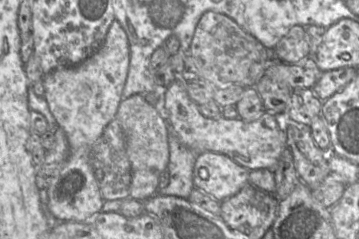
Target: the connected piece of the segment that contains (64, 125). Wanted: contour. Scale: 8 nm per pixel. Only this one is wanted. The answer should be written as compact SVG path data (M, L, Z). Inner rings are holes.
M114 19L100 48L75 66L55 69L43 76L44 98L58 126L66 134L69 156L47 186L47 208L60 221L84 221L102 212L104 199L90 164L90 151L118 111L130 63L125 30Z

